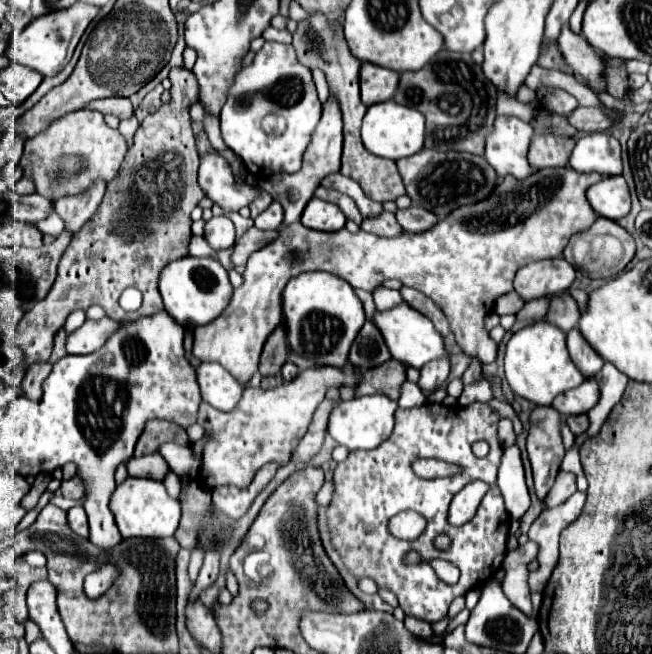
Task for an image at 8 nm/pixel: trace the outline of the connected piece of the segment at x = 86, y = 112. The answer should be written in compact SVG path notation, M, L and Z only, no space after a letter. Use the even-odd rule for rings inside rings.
M81 108L81 110L75 110L71 114L63 114L47 130L43 130L41 134L29 138L27 144L25 144L23 158L21 158L21 166L25 168L27 176L31 176L33 180L39 180L37 182L39 184L37 192L55 202L61 196L83 192L97 178L103 178L103 180L111 182L117 176L117 170L119 170L119 166L121 166L121 162L125 158L125 152L127 152L125 138L119 134L119 130L113 130L113 128L109 128L105 124L103 114L97 112L97 110ZM85 148L103 148L103 166L101 164L99 166L97 164L83 164L81 172L77 176L73 176L69 180L63 180L63 184L61 184L61 176L59 176L59 162L61 162L61 158L63 156L83 156ZM53 174L55 174L55 184L45 184L47 178L51 178Z

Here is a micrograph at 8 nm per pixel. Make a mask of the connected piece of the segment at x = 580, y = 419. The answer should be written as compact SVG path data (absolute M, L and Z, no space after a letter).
M581 414L581 416L569 416L567 418L567 426L571 428L571 432L577 436L577 434L583 434L587 428L589 428L589 418L587 414Z

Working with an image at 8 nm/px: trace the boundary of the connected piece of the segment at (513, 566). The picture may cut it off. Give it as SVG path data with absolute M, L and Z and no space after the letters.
M527 542L523 546L519 546L517 550L509 552L505 556L503 568L505 568L505 580L503 580L503 592L505 596L511 600L513 606L517 606L521 612L525 614L533 614L533 606L531 606L531 592L527 586L527 564L531 560L535 560L539 546L535 542Z

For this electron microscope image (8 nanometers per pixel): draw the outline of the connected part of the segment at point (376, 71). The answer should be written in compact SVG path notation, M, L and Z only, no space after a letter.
M363 62L359 70L359 86L361 86L361 102L365 106L379 104L391 100L397 90L399 74L387 68L381 68L371 62Z

